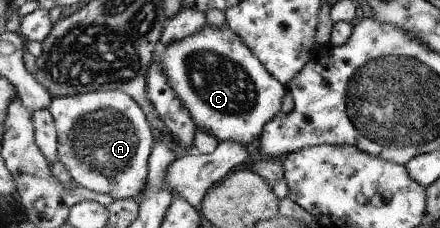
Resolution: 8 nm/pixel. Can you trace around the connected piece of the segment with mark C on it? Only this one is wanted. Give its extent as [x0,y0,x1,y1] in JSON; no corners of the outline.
[158,23,287,146]

